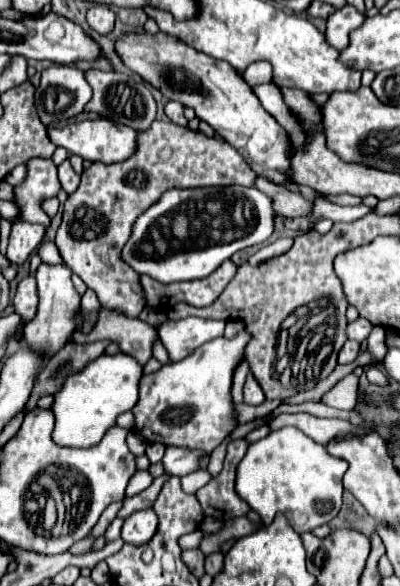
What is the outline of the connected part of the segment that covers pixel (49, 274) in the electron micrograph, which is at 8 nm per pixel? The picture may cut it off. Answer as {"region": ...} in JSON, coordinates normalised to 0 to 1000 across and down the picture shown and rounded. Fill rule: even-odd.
{"region":[[[103,451],[88,474],[93,474],[98,526],[93,526],[93,539],[78,546],[78,553],[63,556],[63,584],[108,604],[138,604],[188,563],[203,505],[183,491],[178,461],[163,451],[148,451],[148,454]]]}

